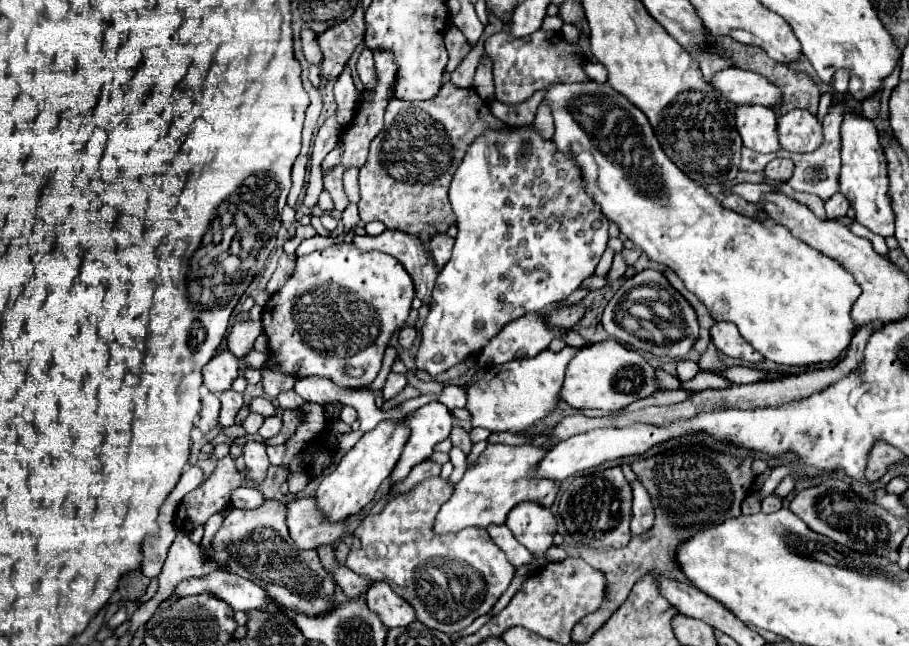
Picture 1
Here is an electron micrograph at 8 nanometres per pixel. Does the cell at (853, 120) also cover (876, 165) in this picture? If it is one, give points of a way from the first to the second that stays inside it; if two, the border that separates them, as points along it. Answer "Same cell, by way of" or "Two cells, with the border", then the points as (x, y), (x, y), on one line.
Same cell, by way of (863, 143)

